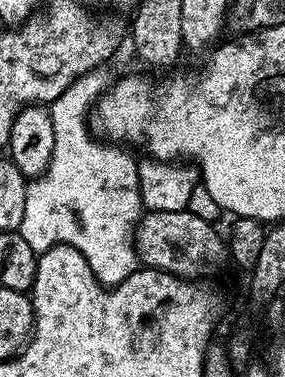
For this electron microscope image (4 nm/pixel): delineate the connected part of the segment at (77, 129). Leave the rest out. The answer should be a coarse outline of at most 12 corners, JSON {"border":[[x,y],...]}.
{"border":[[109,80],[49,106],[53,158],[18,232],[67,244],[104,286],[137,271],[145,209],[130,151],[96,138]]}

